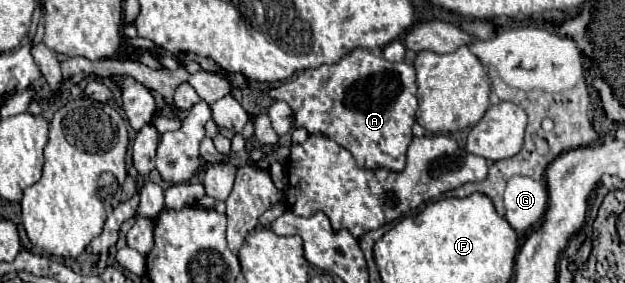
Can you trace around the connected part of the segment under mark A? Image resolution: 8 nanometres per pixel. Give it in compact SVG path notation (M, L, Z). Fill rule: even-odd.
M355 48L339 62L331 66L309 68L297 74L291 80L269 90L269 96L277 100L285 100L295 118L295 126L305 128L307 132L321 132L347 148L355 162L361 168L389 168L403 170L405 168L405 152L409 142L413 140L411 126L415 124L417 110L417 86L415 86L415 70L405 62L389 62L383 56L375 56L365 48Z

